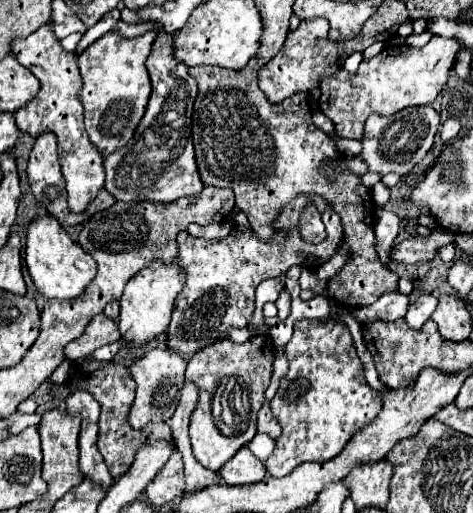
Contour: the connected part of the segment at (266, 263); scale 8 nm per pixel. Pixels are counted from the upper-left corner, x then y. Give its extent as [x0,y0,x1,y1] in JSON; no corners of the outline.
[165,196,343,354]

